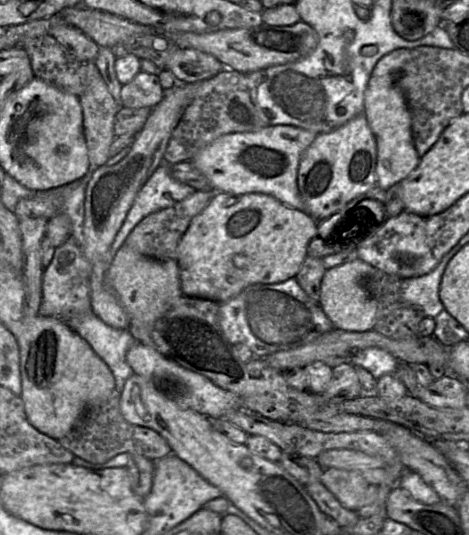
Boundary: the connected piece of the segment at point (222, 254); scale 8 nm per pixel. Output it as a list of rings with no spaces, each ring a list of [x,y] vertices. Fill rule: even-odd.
[[[215,192],[205,209],[193,218],[177,248],[182,294],[222,303],[250,285],[275,284],[296,277],[307,258],[307,248],[317,227],[318,222],[308,213],[293,209],[272,196]]]

